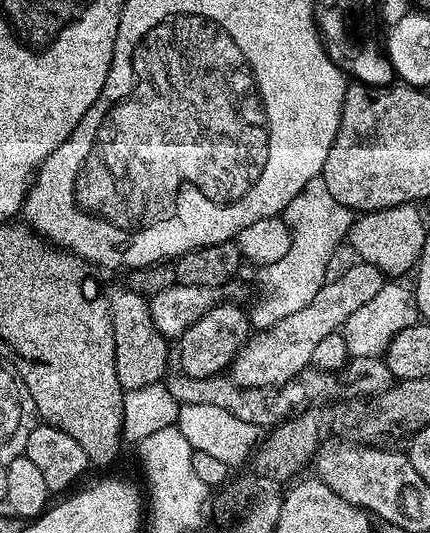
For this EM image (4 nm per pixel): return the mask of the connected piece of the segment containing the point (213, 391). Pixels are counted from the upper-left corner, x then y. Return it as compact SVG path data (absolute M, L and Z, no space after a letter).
M353 356L346 363L343 373L311 366L302 370L296 379L290 379L276 389L241 388L235 384L233 377L224 374L198 379L175 372L174 375L171 373L167 377L166 383L172 396L181 405L215 408L243 424L252 424L258 426L259 429L270 430L293 416L325 405L324 402L336 395L344 384L344 390L352 396L351 398L363 396L373 398L390 389L395 379L383 357L356 358Z

